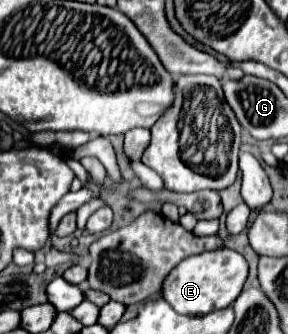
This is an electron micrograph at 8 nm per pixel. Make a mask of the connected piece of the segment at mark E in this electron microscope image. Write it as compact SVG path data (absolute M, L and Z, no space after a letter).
M229 248L211 250L197 256L189 256L177 268L173 268L169 278L165 278L163 296L179 314L205 316L213 310L231 306L237 300L237 294L241 294L247 276L249 276L249 264L239 252Z

